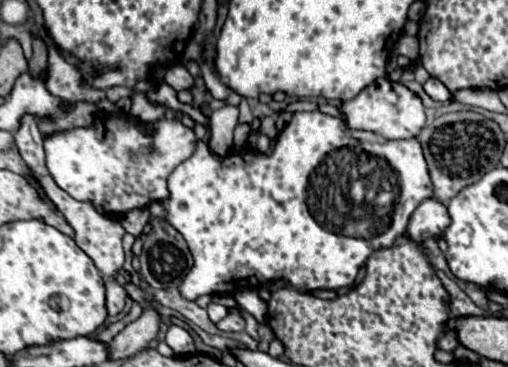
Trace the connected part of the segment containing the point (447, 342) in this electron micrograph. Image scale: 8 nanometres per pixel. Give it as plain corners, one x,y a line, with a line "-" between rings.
451,329
451,331
447,331
441,339
439,339
439,349
443,349
443,351
455,351
455,347
459,345
459,339
457,339
457,331
455,329

